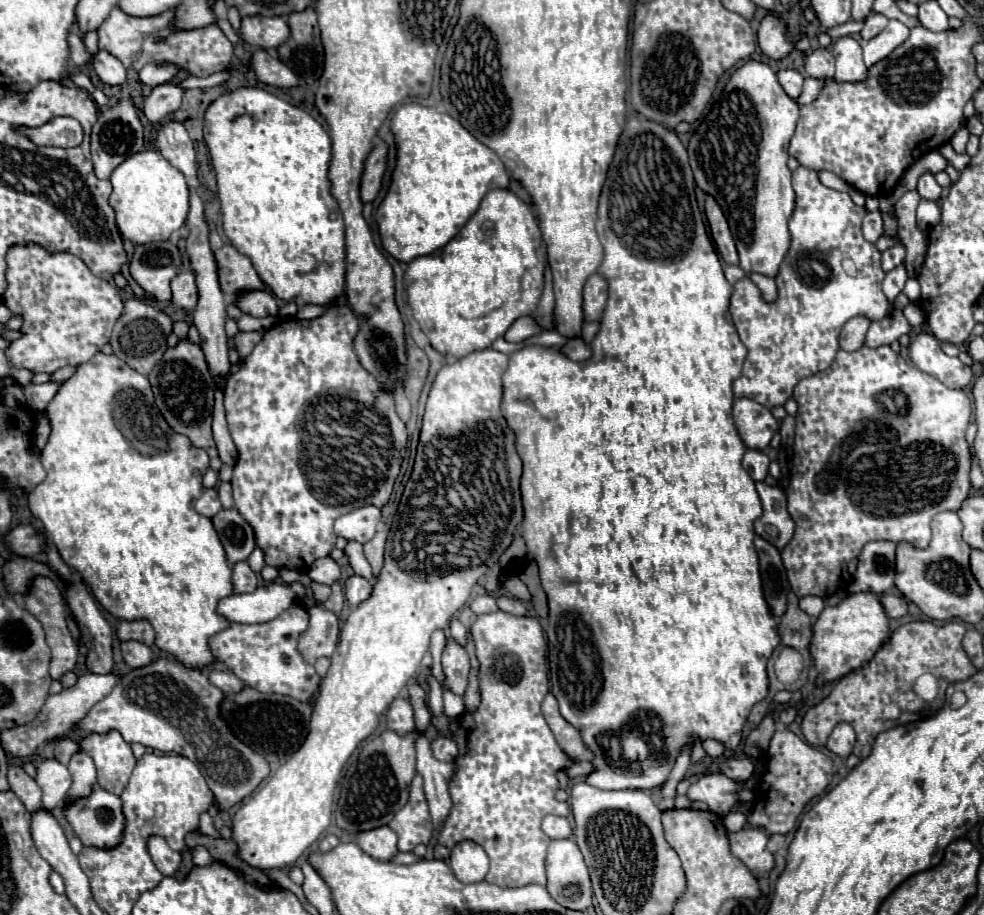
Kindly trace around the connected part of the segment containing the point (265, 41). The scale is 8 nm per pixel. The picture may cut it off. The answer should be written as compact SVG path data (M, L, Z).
M244 16L238 34L254 48L278 48L290 36L290 28L284 16Z

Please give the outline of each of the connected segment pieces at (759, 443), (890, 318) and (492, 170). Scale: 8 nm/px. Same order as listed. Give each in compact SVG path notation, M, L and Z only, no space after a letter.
M750 398L734 400L732 416L742 442L752 450L764 450L778 430L778 422L772 412Z
M892 308L884 320L870 324L868 334L866 334L866 346L876 348L882 344L890 344L892 340L898 340L902 334L908 334L910 330L912 328L910 328L908 320L904 318L902 310Z
M422 104L400 106L390 122L390 132L396 142L396 168L392 172L390 188L376 210L376 222L383 249L400 262L410 262L446 246L478 210L484 194L490 188L508 188L510 176L494 150L478 142L450 114L438 112L436 108Z

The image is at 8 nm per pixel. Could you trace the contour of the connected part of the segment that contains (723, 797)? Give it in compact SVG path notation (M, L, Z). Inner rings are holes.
M708 774L708 776L702 776L700 780L696 780L694 784L690 784L686 796L692 802L694 800L706 802L712 812L726 816L730 812L730 808L738 802L736 792L740 788L752 788L752 786L754 786L752 780L738 784L730 778L726 778L724 774Z

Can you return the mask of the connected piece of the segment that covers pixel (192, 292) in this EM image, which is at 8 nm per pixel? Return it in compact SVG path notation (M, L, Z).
M184 270L172 280L172 304L176 308L188 310L188 312L192 312L196 308L198 290L196 290L196 280L194 278L196 276L194 276L192 270Z

